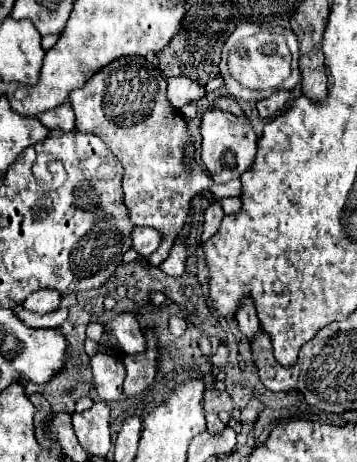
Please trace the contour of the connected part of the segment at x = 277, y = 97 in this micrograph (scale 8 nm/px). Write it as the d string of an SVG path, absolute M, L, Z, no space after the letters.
M277 90L273 92L269 98L259 100L257 108L259 108L259 116L261 118L271 118L275 112L279 112L289 100L289 90Z

